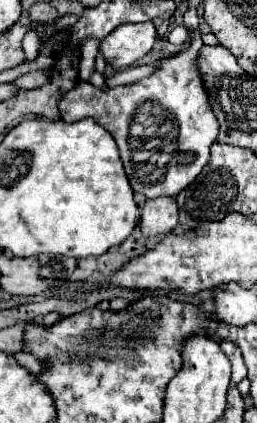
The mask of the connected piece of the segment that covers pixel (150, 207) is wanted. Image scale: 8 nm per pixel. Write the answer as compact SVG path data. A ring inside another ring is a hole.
M174 198L146 200L140 214L140 228L146 238L168 234L178 224L178 206Z

